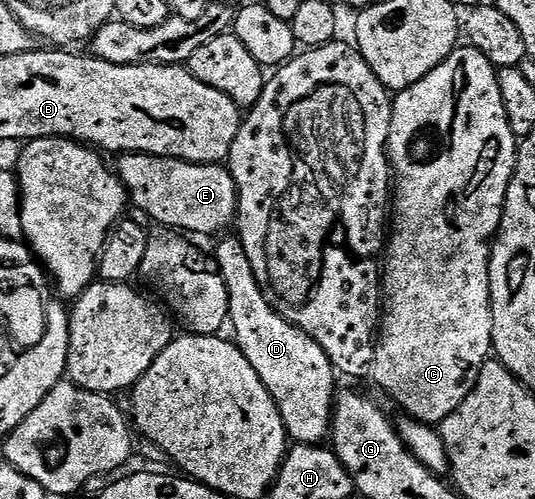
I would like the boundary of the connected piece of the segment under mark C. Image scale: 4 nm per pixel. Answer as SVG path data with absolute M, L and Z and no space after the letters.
M456 47L429 75L421 78L416 85L410 85L394 98L391 106L391 134L387 136L389 165L393 170L393 224L389 229L389 240L385 245L385 260L381 265L381 289L385 294L385 312L381 317L381 328L377 333L375 364L391 380L387 393L403 408L408 417L426 421L438 426L446 417L453 415L457 407L469 395L483 366L493 353L491 344L491 246L499 231L503 218L503 204L507 198L507 188L515 173L517 138L509 127L505 107L501 103L501 87L495 66L481 55L481 51L470 47Z

